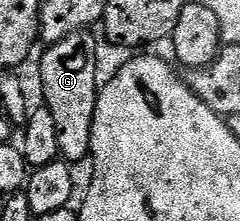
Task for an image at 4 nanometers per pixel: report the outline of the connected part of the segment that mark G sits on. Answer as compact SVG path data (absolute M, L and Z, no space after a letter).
M93 32L73 33L60 43L49 46L40 57L44 81L45 108L56 119L56 132L60 142L61 160L67 163L87 160L90 157L92 123L100 92L98 81L98 41Z

